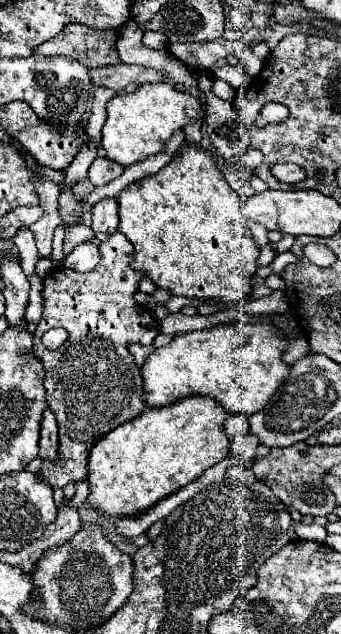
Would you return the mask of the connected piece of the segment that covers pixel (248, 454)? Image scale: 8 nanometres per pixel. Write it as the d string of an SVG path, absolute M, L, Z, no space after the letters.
M237 434L231 438L231 456L239 462L245 464L255 458L255 450L259 446L257 436L253 434Z

